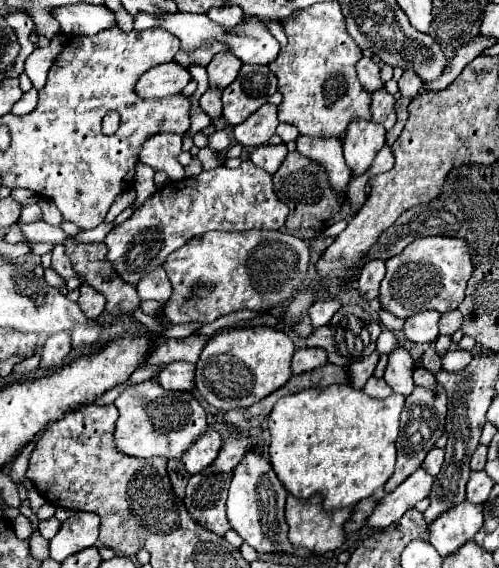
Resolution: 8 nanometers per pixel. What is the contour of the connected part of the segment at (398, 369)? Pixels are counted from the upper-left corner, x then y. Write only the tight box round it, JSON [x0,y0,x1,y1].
[383,344,415,396]

